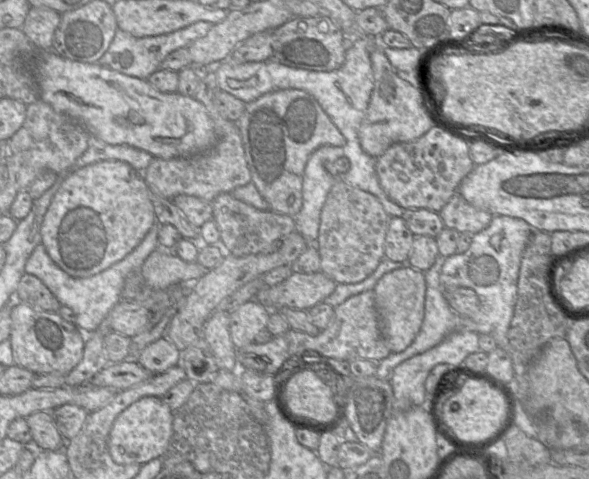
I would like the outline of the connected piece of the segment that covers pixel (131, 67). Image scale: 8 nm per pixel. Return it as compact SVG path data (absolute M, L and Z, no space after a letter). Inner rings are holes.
M197 21L170 33L148 37L135 37L118 28L109 48L95 63L107 66L128 76L148 79L152 73L159 69L161 62L169 53L187 47L194 40L203 37L212 25L207 21Z

